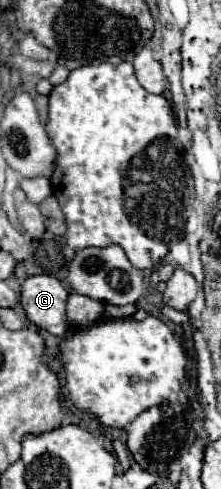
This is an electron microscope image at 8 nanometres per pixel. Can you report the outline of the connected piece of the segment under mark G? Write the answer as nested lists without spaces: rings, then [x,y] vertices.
[[[51,275],[27,277],[21,285],[21,305],[27,319],[59,337],[73,333],[65,319],[67,295],[65,287]]]

